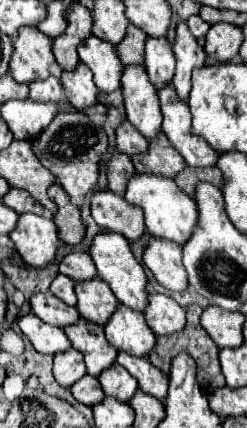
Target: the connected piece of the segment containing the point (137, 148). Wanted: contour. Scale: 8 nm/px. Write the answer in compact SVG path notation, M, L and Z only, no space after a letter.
M124 121L116 129L116 143L118 143L118 151L124 155L130 155L130 157L134 153L146 153L148 151L148 141L138 133L138 129L130 121Z

